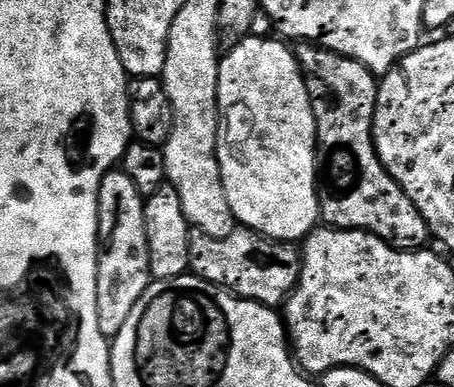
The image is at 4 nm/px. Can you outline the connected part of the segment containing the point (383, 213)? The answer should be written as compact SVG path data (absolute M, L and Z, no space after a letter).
M302 42L296 48L297 64L307 82L307 93L311 99L311 109L315 113L317 130L317 196L321 202L321 219L330 227L342 227L344 231L369 231L387 241L400 251L419 251L430 242L429 226L423 221L423 213L415 209L411 197L387 173L379 161L373 144L373 118L377 100L378 76L368 71L359 61L343 57L325 47Z

